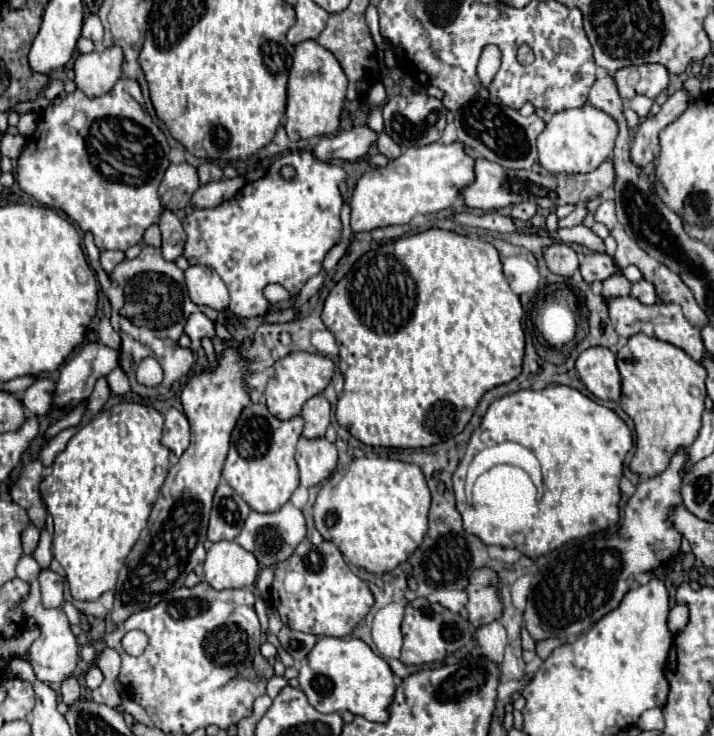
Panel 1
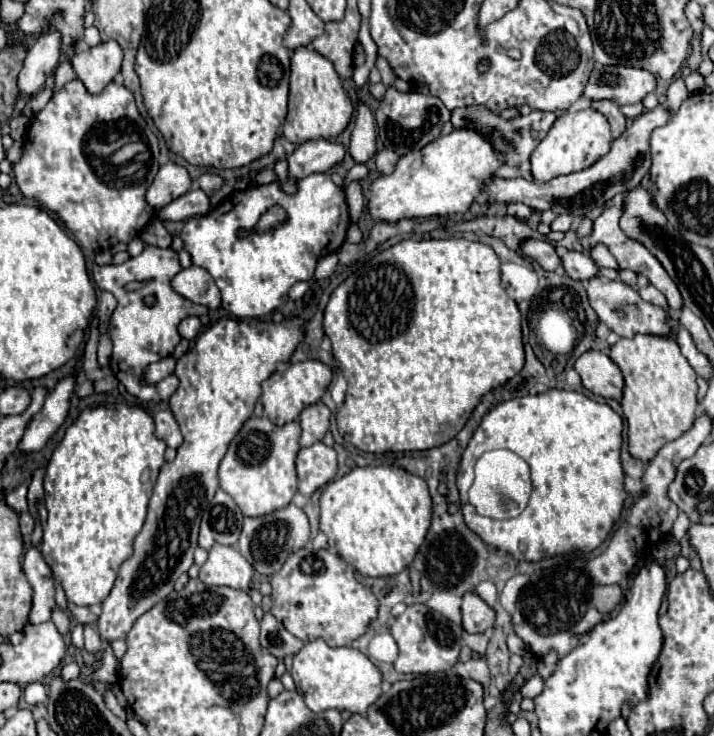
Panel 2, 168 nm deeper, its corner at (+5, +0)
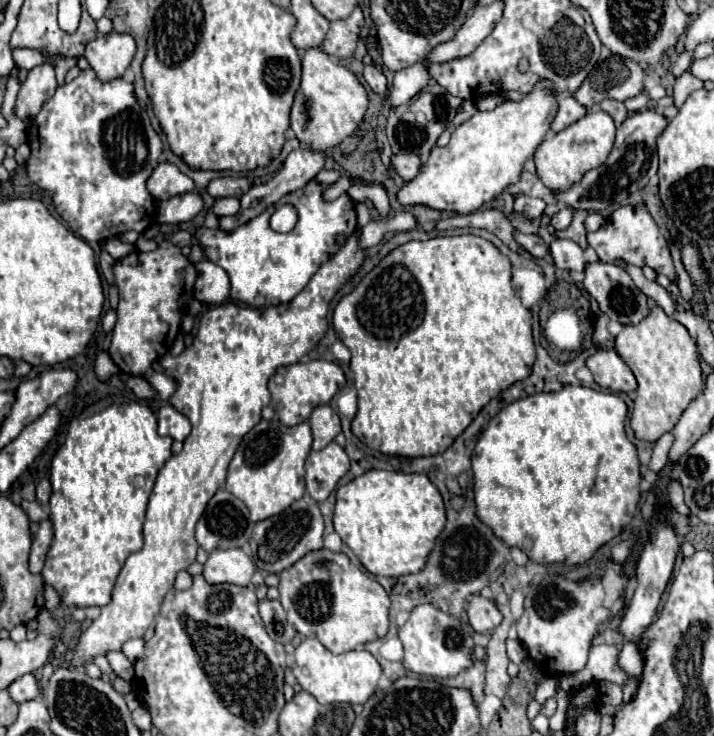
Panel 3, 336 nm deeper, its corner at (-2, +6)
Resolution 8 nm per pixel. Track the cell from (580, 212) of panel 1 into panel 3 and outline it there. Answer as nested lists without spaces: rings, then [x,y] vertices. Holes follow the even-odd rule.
[[[562,209],[562,211],[558,211],[558,213],[552,217],[552,225],[554,225],[558,231],[566,229],[570,223],[572,223],[572,209]]]

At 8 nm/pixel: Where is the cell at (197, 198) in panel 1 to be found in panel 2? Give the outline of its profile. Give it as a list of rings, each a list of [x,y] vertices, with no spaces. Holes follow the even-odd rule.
[[[191,189],[177,197],[173,203],[165,205],[157,217],[161,221],[185,221],[193,215],[205,215],[209,211],[209,197],[201,189]]]

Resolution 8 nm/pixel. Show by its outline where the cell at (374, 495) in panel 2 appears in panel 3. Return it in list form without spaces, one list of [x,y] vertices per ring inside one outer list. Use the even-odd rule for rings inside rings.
[[[370,469],[336,491],[334,529],[372,575],[400,577],[418,573],[444,523],[442,497],[424,473]]]

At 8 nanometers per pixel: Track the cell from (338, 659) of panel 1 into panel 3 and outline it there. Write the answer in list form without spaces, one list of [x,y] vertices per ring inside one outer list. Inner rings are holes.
[[[318,639],[302,641],[294,651],[294,677],[304,691],[316,697],[318,703],[366,703],[378,689],[382,667],[366,649],[354,649],[334,655]]]

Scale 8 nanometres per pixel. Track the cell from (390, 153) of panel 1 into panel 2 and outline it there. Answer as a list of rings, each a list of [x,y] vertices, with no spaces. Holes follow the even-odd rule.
[[[381,149],[377,153],[377,169],[379,169],[379,173],[383,173],[383,175],[393,173],[393,167],[397,165],[397,159],[399,159],[399,155],[395,151]]]

